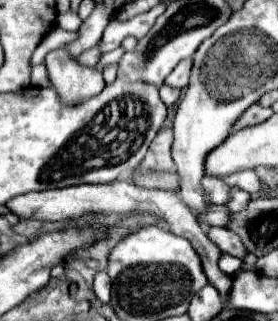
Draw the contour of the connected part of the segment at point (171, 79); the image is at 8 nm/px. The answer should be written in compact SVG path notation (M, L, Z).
M192 59L180 61L178 67L174 67L174 71L166 77L166 85L168 87L176 87L176 89L184 89L188 85L188 77L190 77L190 69L192 69Z

